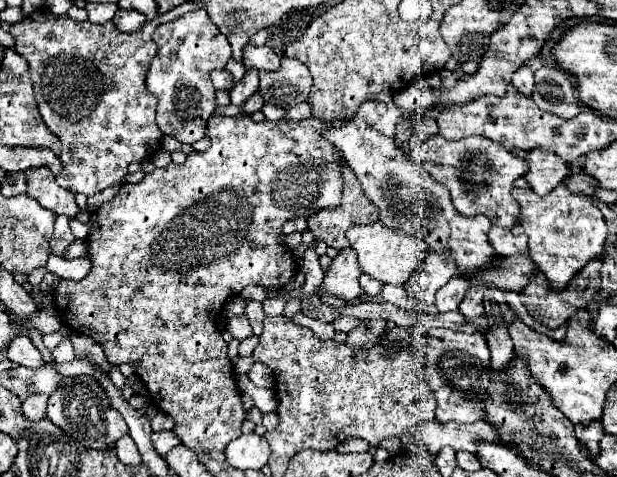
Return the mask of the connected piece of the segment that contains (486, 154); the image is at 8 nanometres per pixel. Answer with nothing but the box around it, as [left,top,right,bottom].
[411,137,529,229]

